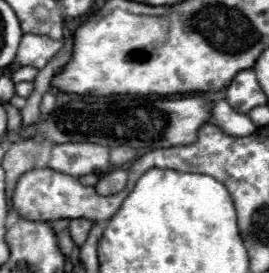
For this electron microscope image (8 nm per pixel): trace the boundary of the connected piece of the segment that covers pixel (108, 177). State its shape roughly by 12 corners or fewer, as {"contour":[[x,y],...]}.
{"contour":[[124,168],[106,172],[96,184],[102,196],[124,190],[128,172]]}

